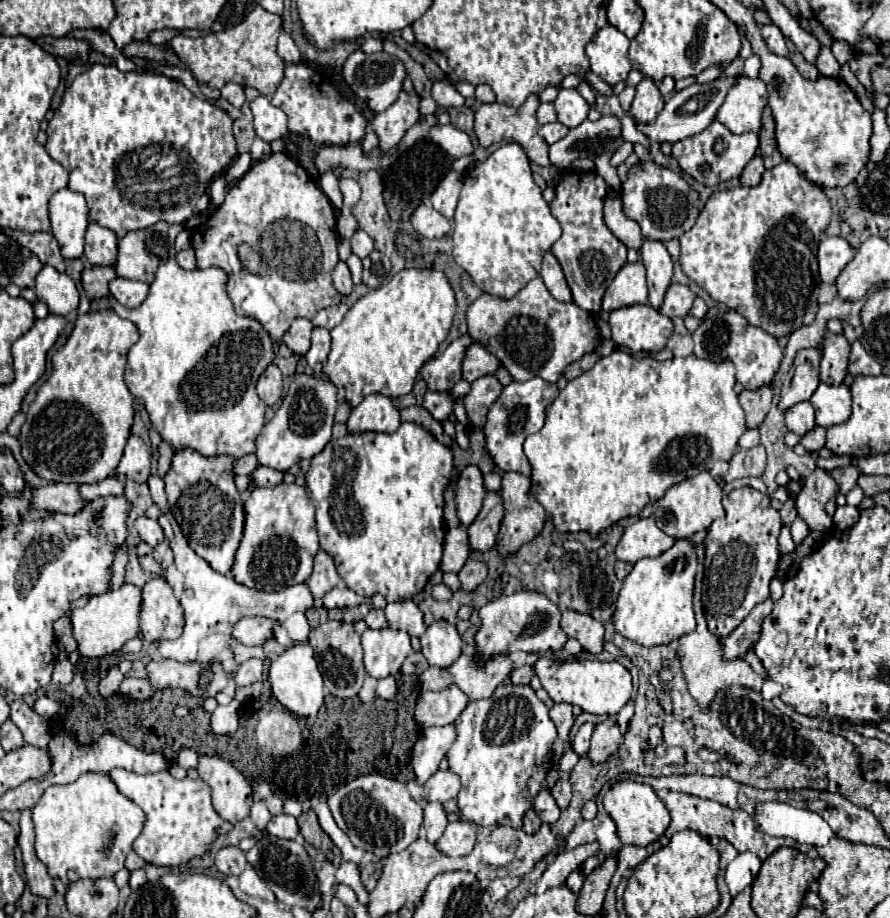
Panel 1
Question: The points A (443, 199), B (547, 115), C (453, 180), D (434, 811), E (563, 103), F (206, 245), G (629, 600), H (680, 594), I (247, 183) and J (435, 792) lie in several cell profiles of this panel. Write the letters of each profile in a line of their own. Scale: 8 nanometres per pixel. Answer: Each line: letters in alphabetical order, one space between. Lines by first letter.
A C
B
D
E
F I
G H
J

